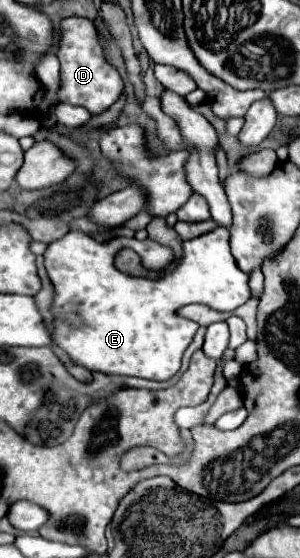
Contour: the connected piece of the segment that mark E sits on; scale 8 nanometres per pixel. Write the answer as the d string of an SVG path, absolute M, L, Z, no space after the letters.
M218 226L216 230L198 236L194 240L184 242L182 258L174 266L172 272L166 272L160 278L148 276L130 276L120 272L114 266L114 256L123 248L133 249L140 254L144 268L148 270L162 270L174 260L170 248L164 248L152 240L137 240L118 237L106 244L96 242L84 232L68 232L64 238L52 242L50 248L44 252L44 266L48 278L54 286L54 300L52 300L52 344L64 350L72 364L84 366L90 372L102 374L122 374L122 376L138 376L148 380L168 380L180 370L180 360L184 350L190 346L198 326L190 320L184 320L176 314L178 308L198 302L206 304L214 310L234 310L242 306L250 298L248 290L248 274L244 274L236 264L234 256L230 254L228 246L228 228Z

